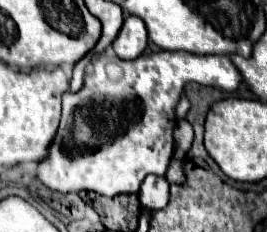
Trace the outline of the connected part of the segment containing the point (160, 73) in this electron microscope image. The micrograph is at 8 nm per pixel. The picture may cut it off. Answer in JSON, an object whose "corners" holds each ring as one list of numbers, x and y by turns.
{"corners":[[157,51,123,61,115,57,115,77,109,73,109,59,101,57,93,63,93,71,85,75,85,83,77,93,63,93,63,111,59,129,47,149,47,157,37,163,39,181,59,193,95,191,105,197,119,193,139,193,149,173,165,175,173,157,173,127,177,123,175,105,181,99,185,83,205,83,223,91,235,91,243,79,227,55,195,55,185,51]]}

